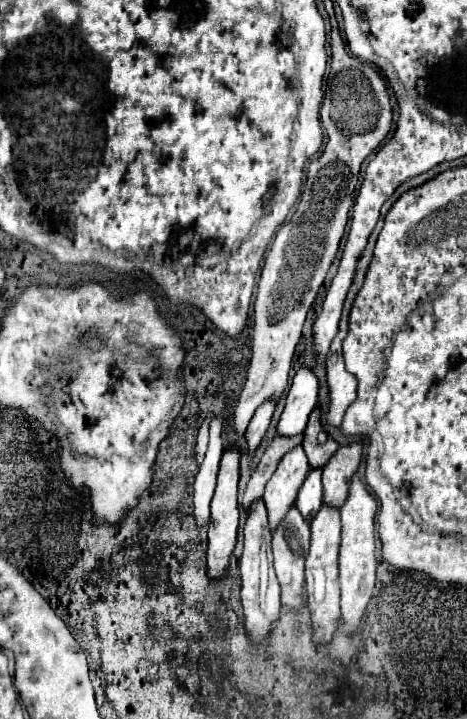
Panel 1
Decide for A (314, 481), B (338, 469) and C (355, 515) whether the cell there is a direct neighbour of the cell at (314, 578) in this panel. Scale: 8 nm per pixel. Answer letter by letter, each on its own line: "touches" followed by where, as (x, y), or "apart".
A: touches (316, 513)
B: touches (331, 505)
C: touches (339, 547)

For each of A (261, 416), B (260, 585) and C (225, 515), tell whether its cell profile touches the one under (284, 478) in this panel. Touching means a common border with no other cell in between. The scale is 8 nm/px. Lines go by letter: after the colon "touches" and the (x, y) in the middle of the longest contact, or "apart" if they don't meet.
A: apart
B: touches (267, 514)
C: apart

